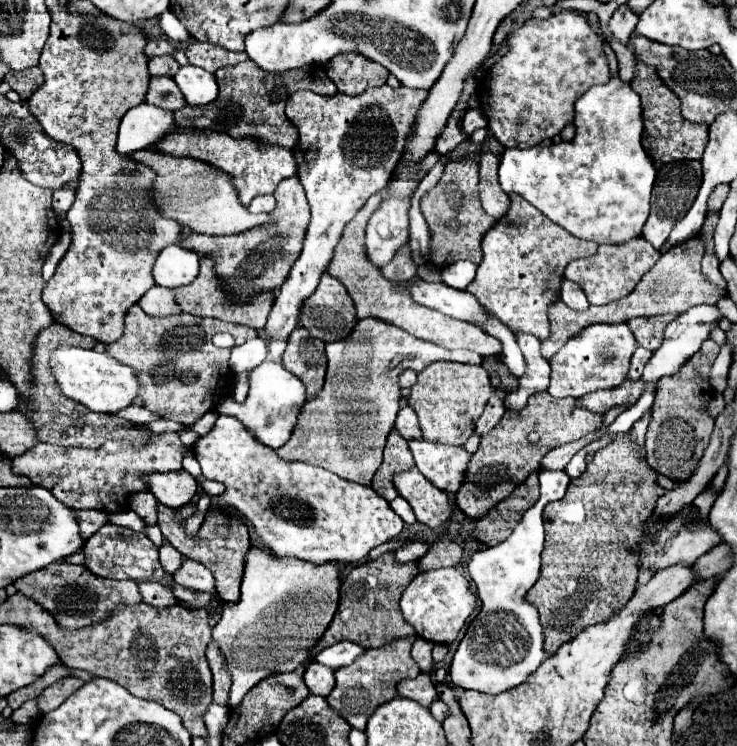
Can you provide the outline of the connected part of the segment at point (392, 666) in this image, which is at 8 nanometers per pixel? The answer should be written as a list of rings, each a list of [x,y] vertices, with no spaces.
[[[414,636],[400,638],[378,650],[368,650],[362,658],[354,660],[350,666],[342,666],[336,670],[336,686],[326,700],[352,728],[364,730],[366,720],[372,716],[372,712],[380,704],[390,702],[396,696],[396,684],[404,678],[414,678],[420,674],[418,664],[410,656],[414,640],[416,640]]]

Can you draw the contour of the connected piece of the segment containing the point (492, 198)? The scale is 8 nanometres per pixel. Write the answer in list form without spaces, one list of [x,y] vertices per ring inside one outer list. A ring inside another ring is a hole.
[[[482,152],[480,156],[480,202],[482,208],[486,210],[486,214],[494,216],[496,220],[500,220],[504,216],[504,212],[508,212],[510,208],[510,198],[506,192],[502,192],[500,184],[498,184],[498,164],[500,158],[492,152]]]

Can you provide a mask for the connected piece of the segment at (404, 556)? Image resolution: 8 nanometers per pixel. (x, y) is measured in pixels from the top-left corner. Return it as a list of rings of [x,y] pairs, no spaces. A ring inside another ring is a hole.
[[[414,540],[410,546],[404,546],[400,550],[396,550],[396,558],[400,562],[410,562],[410,560],[420,560],[426,552],[428,552],[428,544],[422,540]]]

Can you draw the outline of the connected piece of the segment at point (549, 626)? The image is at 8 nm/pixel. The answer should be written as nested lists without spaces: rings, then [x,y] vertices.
[[[622,434],[594,454],[582,476],[570,480],[562,500],[546,504],[542,572],[526,594],[526,600],[540,612],[546,654],[554,654],[586,626],[604,622],[634,594],[638,558],[630,550],[640,540],[642,528],[664,492],[656,484],[656,476],[646,460],[636,456],[628,434]]]

